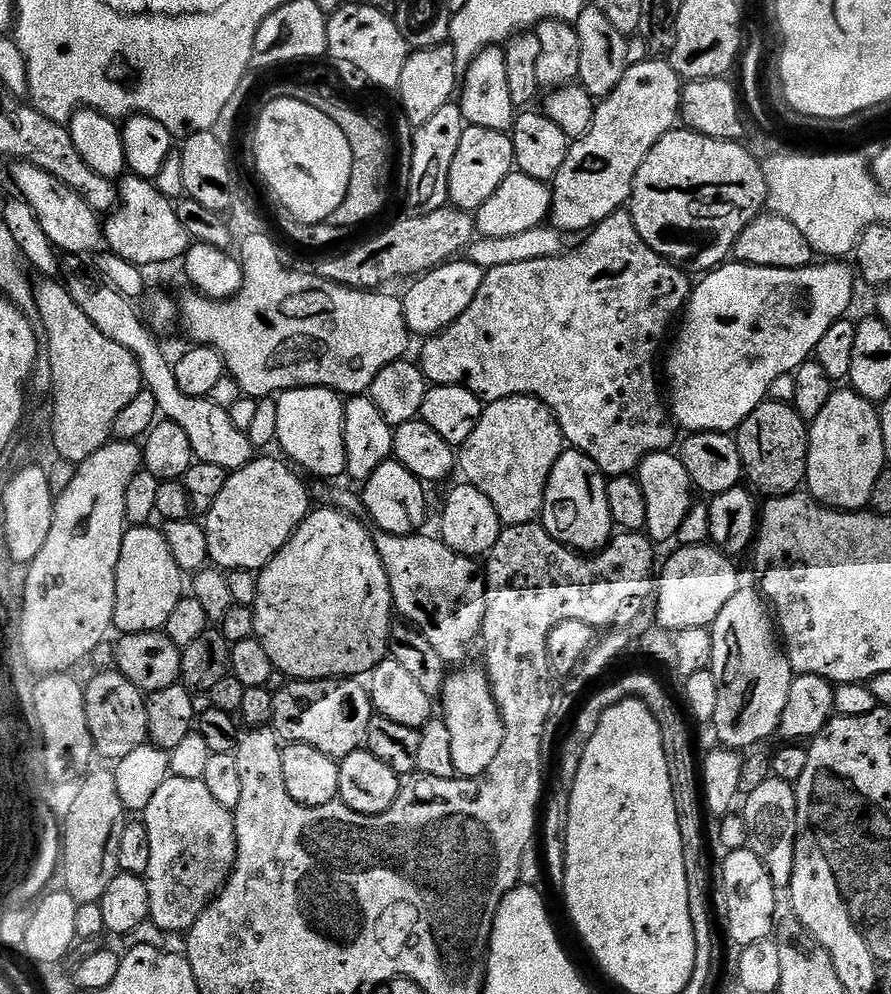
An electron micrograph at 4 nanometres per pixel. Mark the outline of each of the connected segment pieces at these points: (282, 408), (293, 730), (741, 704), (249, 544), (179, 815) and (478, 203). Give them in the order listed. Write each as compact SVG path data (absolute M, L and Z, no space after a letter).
M292 388L279 393L275 401L278 412L275 443L280 444L285 452L283 455L309 477L321 476L324 480L340 475L343 477L348 467L344 445L345 401L340 393L331 392L328 388Z
M359 679L292 680L285 688L275 689L271 727L281 741L314 746L341 761L351 752L361 751L373 715L372 698Z
M755 587L737 588L734 598L722 606L722 614L712 623L710 629L714 638L714 654L712 655L711 671L720 681L718 690L718 707L714 710L711 727L716 728L716 736L721 745L733 750L752 750L763 740L768 740L777 735L782 710L786 710L786 698L790 698L790 686L794 673L788 657L778 643L778 628L770 615L769 605L763 595Z
M268 456L261 460L253 458L237 472L228 473L226 486L222 486L214 506L210 506L202 520L208 559L215 567L228 572L259 573L308 517L310 503L305 477L291 463L280 460Z
M169 775L168 779L162 782L162 786L158 786L154 798L150 798L150 806L144 808L142 821L150 840L149 868L142 876L150 894L150 920L164 933L187 933L213 899L219 896L220 889L230 878L236 861L235 815L211 796L203 779Z
M482 126L465 127L462 139L458 142L458 150L454 154L454 163L450 166L450 182L448 183L448 198L453 208L461 208L464 212L477 212L502 186L502 182L514 171L516 159L514 146L508 132L486 130Z

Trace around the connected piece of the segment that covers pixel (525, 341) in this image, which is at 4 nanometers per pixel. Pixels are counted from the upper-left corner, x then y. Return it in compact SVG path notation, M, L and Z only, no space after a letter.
M621 210L610 214L603 222L596 225L595 228L591 229L583 237L584 240L580 244L580 248L576 248L571 252L571 250L565 250L560 253L559 256L551 256L550 258L534 258L534 262L514 262L514 266L498 266L497 268L489 268L485 271L484 281L482 286L478 290L478 294L474 294L474 302L470 302L470 306L466 306L466 310L458 317L458 319L449 326L449 328L443 328L441 332L436 333L435 336L427 337L423 341L424 349L420 352L420 357L418 357L418 363L420 369L424 372L424 378L428 381L429 385L434 384L457 384L462 386L466 390L470 390L475 396L480 397L481 400L485 402L491 402L494 400L501 400L502 398L510 398L511 396L533 396L535 400L541 400L541 402L546 405L547 408L552 410L552 413L556 415L556 421L558 426L562 430L565 441L575 451L586 454L590 457L597 466L599 466L601 472L604 473L605 477L611 478L613 476L627 476L629 474L635 473L640 467L640 463L644 461L644 457L649 456L652 452L663 452L665 450L671 449L672 444L672 428L674 429L673 421L670 419L670 412L667 407L664 408L660 405L660 392L662 396L662 388L656 385L656 355L660 352L660 343L664 340L664 335L668 332L668 327L672 324L672 319L679 317L683 313L689 296L692 295L692 290L694 287L693 281L691 280L689 273L685 272L684 269L676 267L675 264L671 264L670 261L664 257L660 256L654 249L650 246L646 246L646 242L642 238L642 234L638 234L638 230L634 226L634 218L632 217L631 211Z

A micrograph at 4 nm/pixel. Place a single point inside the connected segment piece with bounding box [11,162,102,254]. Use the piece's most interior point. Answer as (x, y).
(72, 228)

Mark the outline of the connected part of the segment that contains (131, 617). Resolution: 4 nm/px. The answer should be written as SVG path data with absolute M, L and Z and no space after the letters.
M132 526L124 533L122 554L118 558L116 585L114 586L114 618L115 631L120 634L130 632L158 632L163 629L166 618L174 611L174 606L186 595L186 576L181 572L178 562L174 562L174 554L170 554L170 546L166 546L166 538L159 527Z

